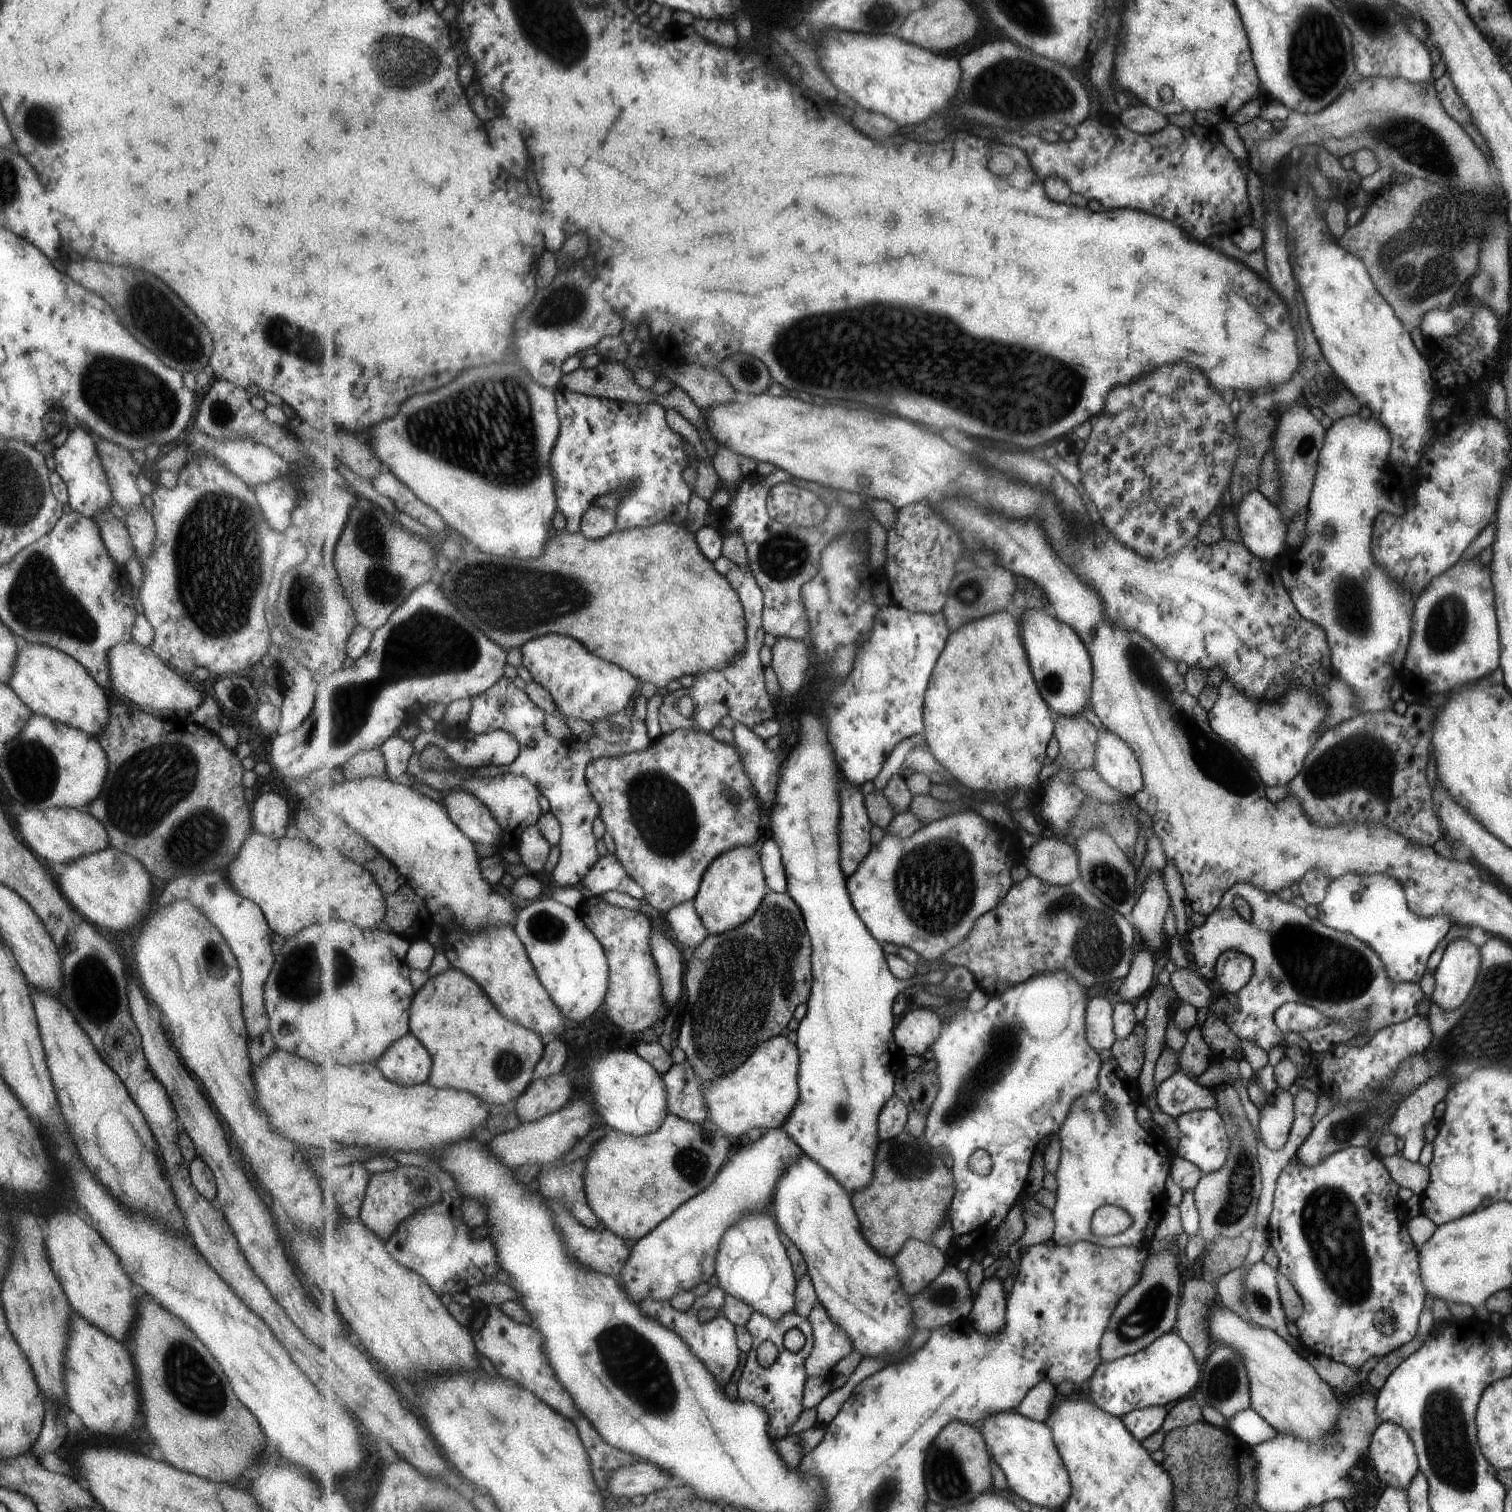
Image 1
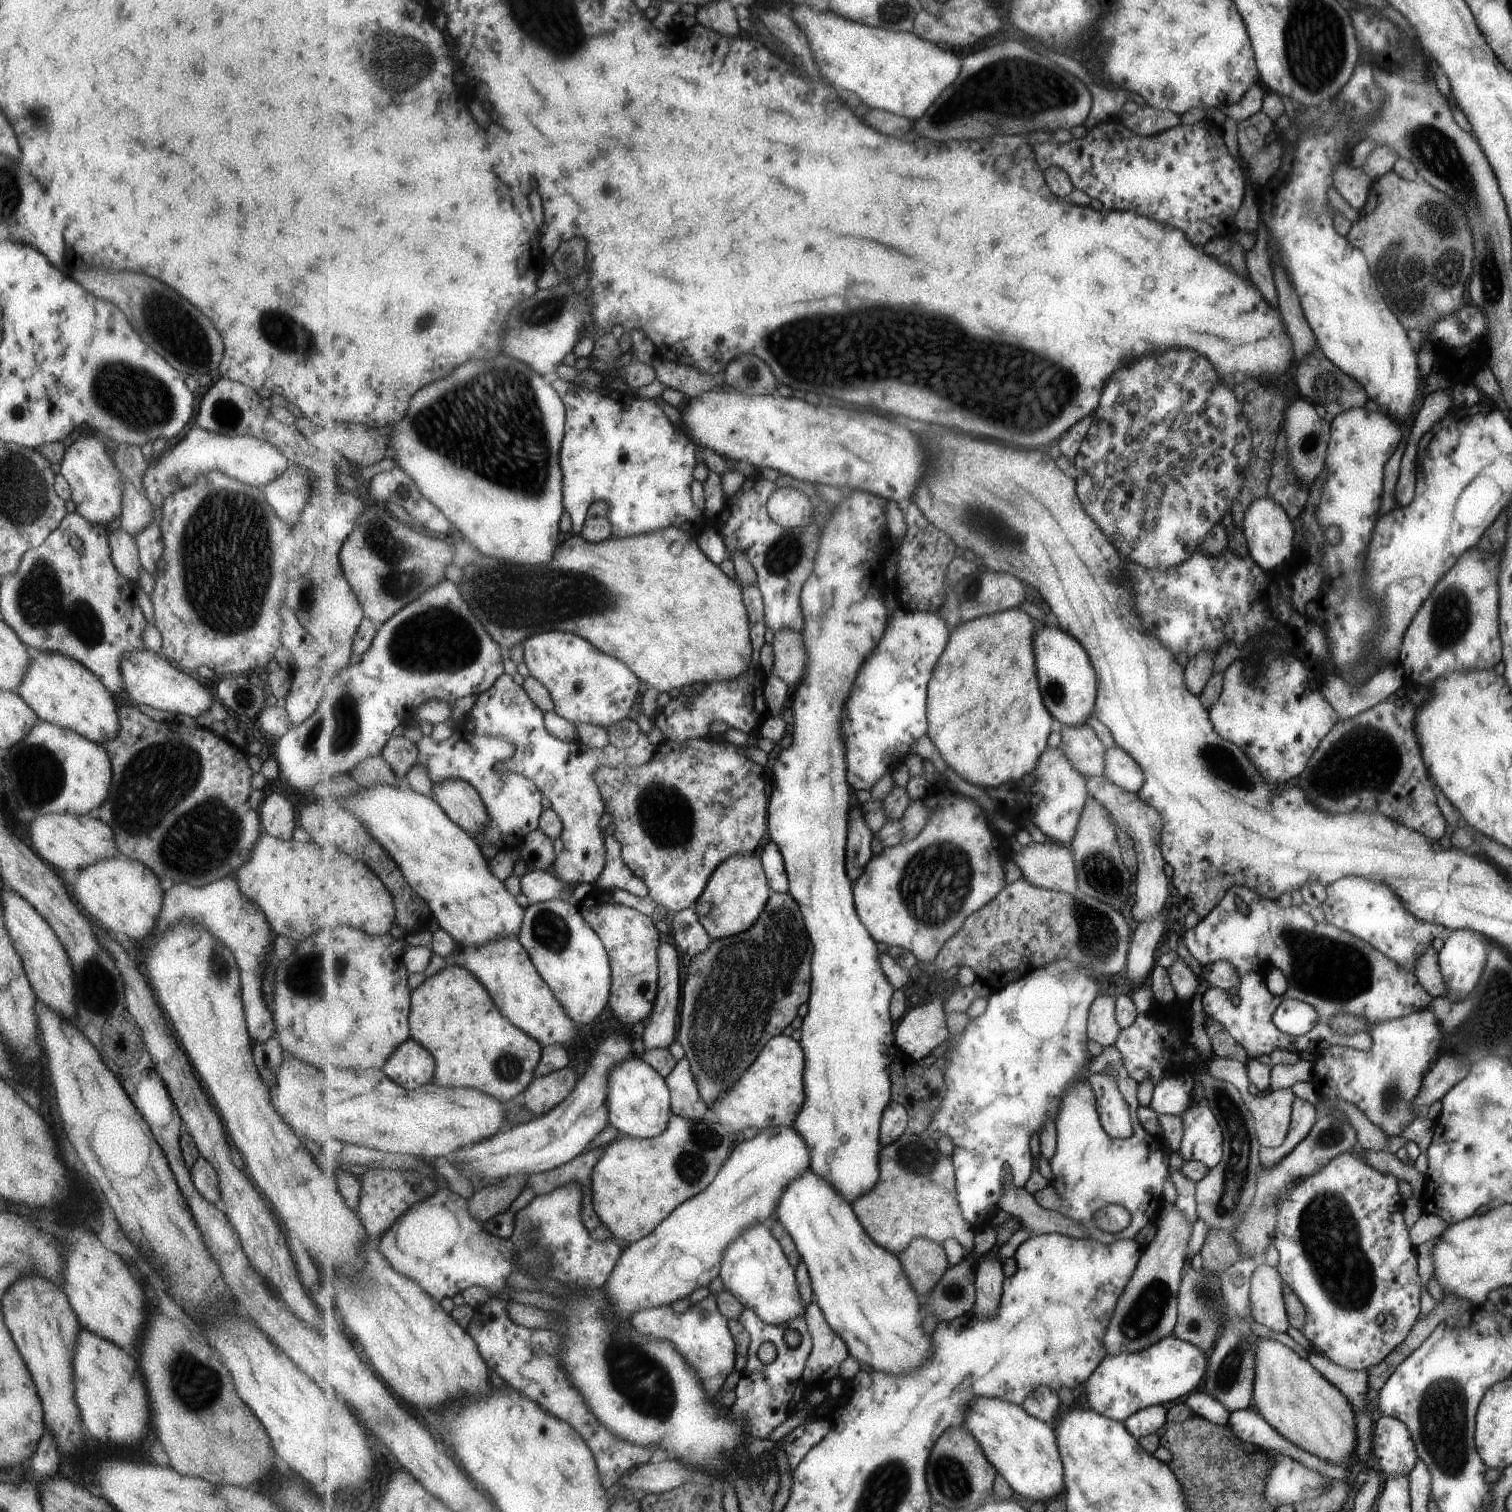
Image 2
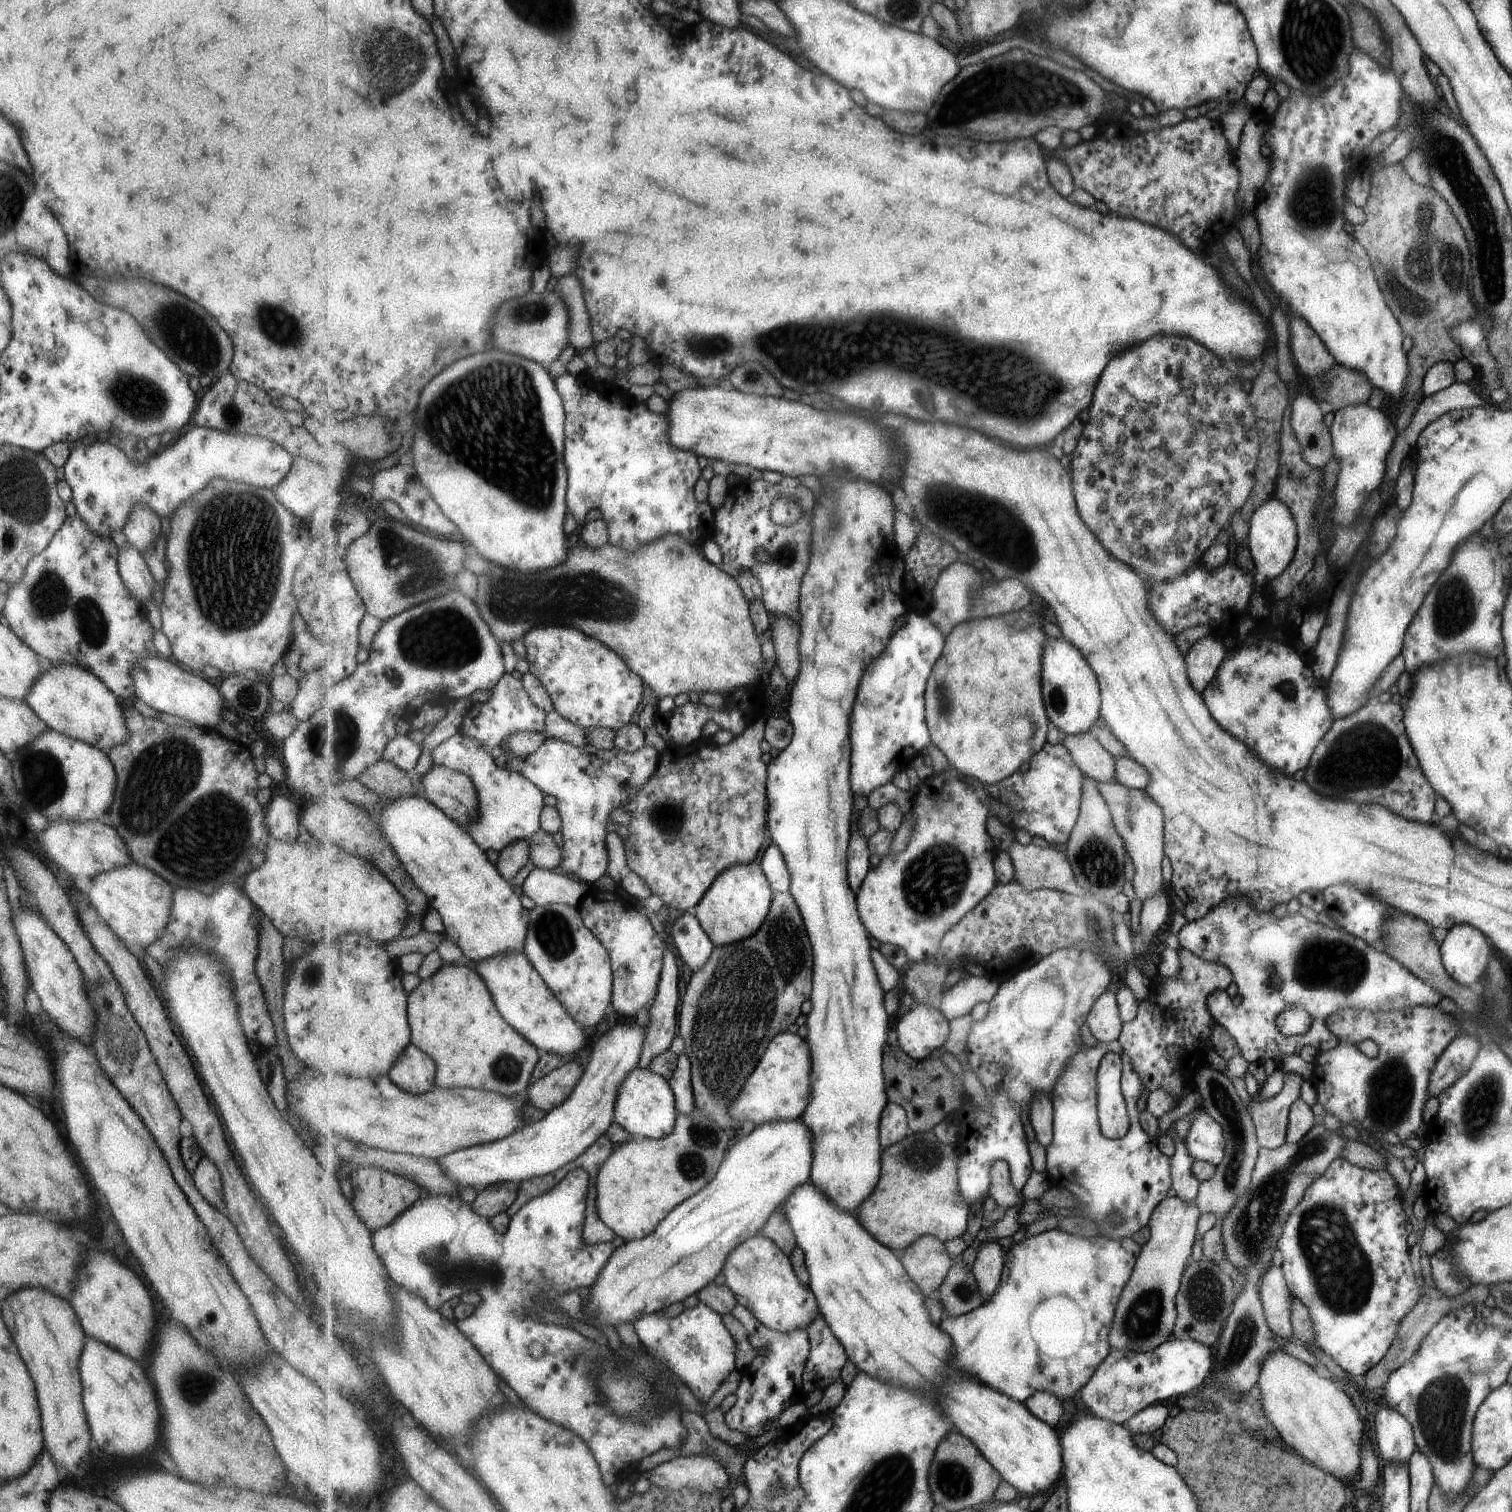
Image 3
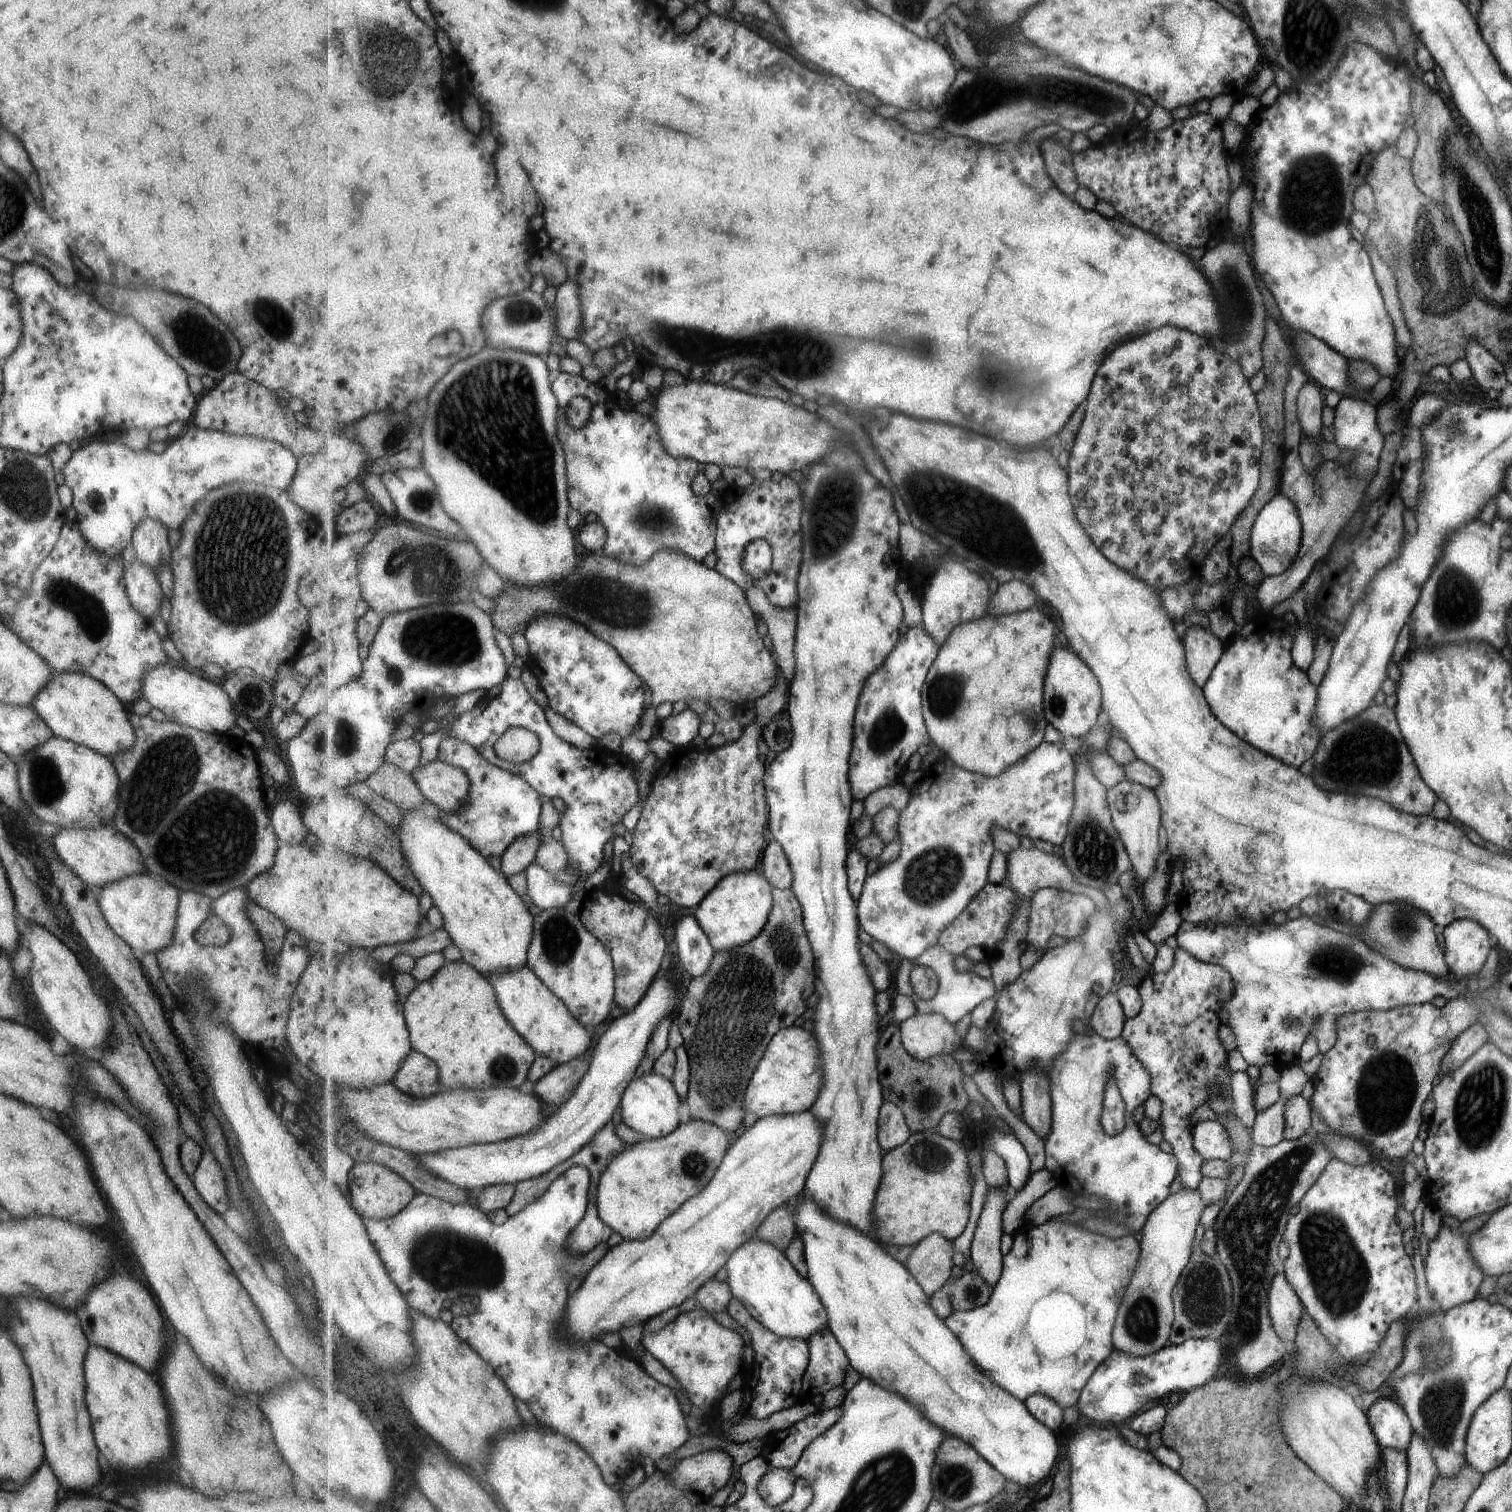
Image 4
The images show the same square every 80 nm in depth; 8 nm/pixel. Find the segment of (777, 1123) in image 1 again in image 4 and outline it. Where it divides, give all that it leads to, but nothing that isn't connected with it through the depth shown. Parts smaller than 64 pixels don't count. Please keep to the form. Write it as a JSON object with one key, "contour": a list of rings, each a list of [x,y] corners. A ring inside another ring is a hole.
{"contour":[[[797,1026],[780,1030],[751,1079],[746,1090],[744,1109],[758,1119],[769,1115],[802,1113],[811,1109],[824,1085],[822,1066],[819,1042],[813,1032]]]}

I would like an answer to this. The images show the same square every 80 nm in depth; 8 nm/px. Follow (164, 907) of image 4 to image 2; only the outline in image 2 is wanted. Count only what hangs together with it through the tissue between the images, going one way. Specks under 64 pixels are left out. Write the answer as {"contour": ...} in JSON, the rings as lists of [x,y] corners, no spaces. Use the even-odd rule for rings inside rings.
{"contour":[[[118,852],[111,859],[101,859],[78,871],[77,882],[72,885],[73,896],[85,912],[115,936],[125,934],[127,938],[139,942],[153,932],[165,888],[159,886],[155,874],[151,874],[144,864]]]}

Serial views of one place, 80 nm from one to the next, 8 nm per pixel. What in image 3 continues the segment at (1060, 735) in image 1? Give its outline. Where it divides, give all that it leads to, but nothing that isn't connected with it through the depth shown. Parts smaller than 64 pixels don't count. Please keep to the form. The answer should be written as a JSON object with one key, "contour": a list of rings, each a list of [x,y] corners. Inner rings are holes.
{"contour":[[[1089,733],[1063,735],[1063,744],[1071,751],[1075,762],[1082,768],[1087,777],[1093,777],[1099,783],[1116,782],[1116,758]]]}

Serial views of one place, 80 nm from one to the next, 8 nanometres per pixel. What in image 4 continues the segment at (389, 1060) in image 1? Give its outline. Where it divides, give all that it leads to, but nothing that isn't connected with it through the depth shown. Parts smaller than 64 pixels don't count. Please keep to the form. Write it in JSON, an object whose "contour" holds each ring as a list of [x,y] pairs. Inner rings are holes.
{"contour":[[[413,1049],[392,1080],[405,1094],[429,1098],[445,1090],[440,1082],[438,1063]]]}

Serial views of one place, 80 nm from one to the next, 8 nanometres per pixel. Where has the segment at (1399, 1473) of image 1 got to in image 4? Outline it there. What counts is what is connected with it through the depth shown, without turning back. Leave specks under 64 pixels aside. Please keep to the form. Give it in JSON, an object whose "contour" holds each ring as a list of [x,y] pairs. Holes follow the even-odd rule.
{"contour":[[[1377,1397],[1365,1413],[1381,1446],[1406,1450],[1413,1432],[1410,1420],[1399,1403],[1389,1397]]]}

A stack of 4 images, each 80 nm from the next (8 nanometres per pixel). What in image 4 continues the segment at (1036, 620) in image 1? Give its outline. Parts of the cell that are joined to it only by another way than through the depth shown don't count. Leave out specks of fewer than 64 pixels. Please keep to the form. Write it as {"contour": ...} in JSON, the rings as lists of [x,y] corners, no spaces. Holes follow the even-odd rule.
{"contour":[[[1057,646],[1051,658],[1051,670],[1047,674],[1045,710],[1048,722],[1062,738],[1085,737],[1097,724],[1102,708],[1102,686],[1098,676],[1072,648]]]}

